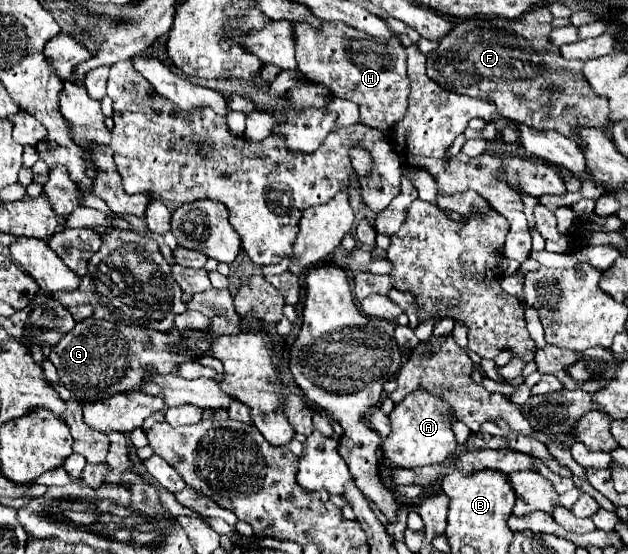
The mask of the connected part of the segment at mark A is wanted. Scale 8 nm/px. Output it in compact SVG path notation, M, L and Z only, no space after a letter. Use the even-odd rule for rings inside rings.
M420 389L408 395L404 401L396 403L394 411L388 415L390 419L390 435L382 443L384 457L398 467L426 467L444 463L448 457L456 453L456 439L452 433L452 411L448 411L448 403L444 399L436 399L428 395L428 391Z

